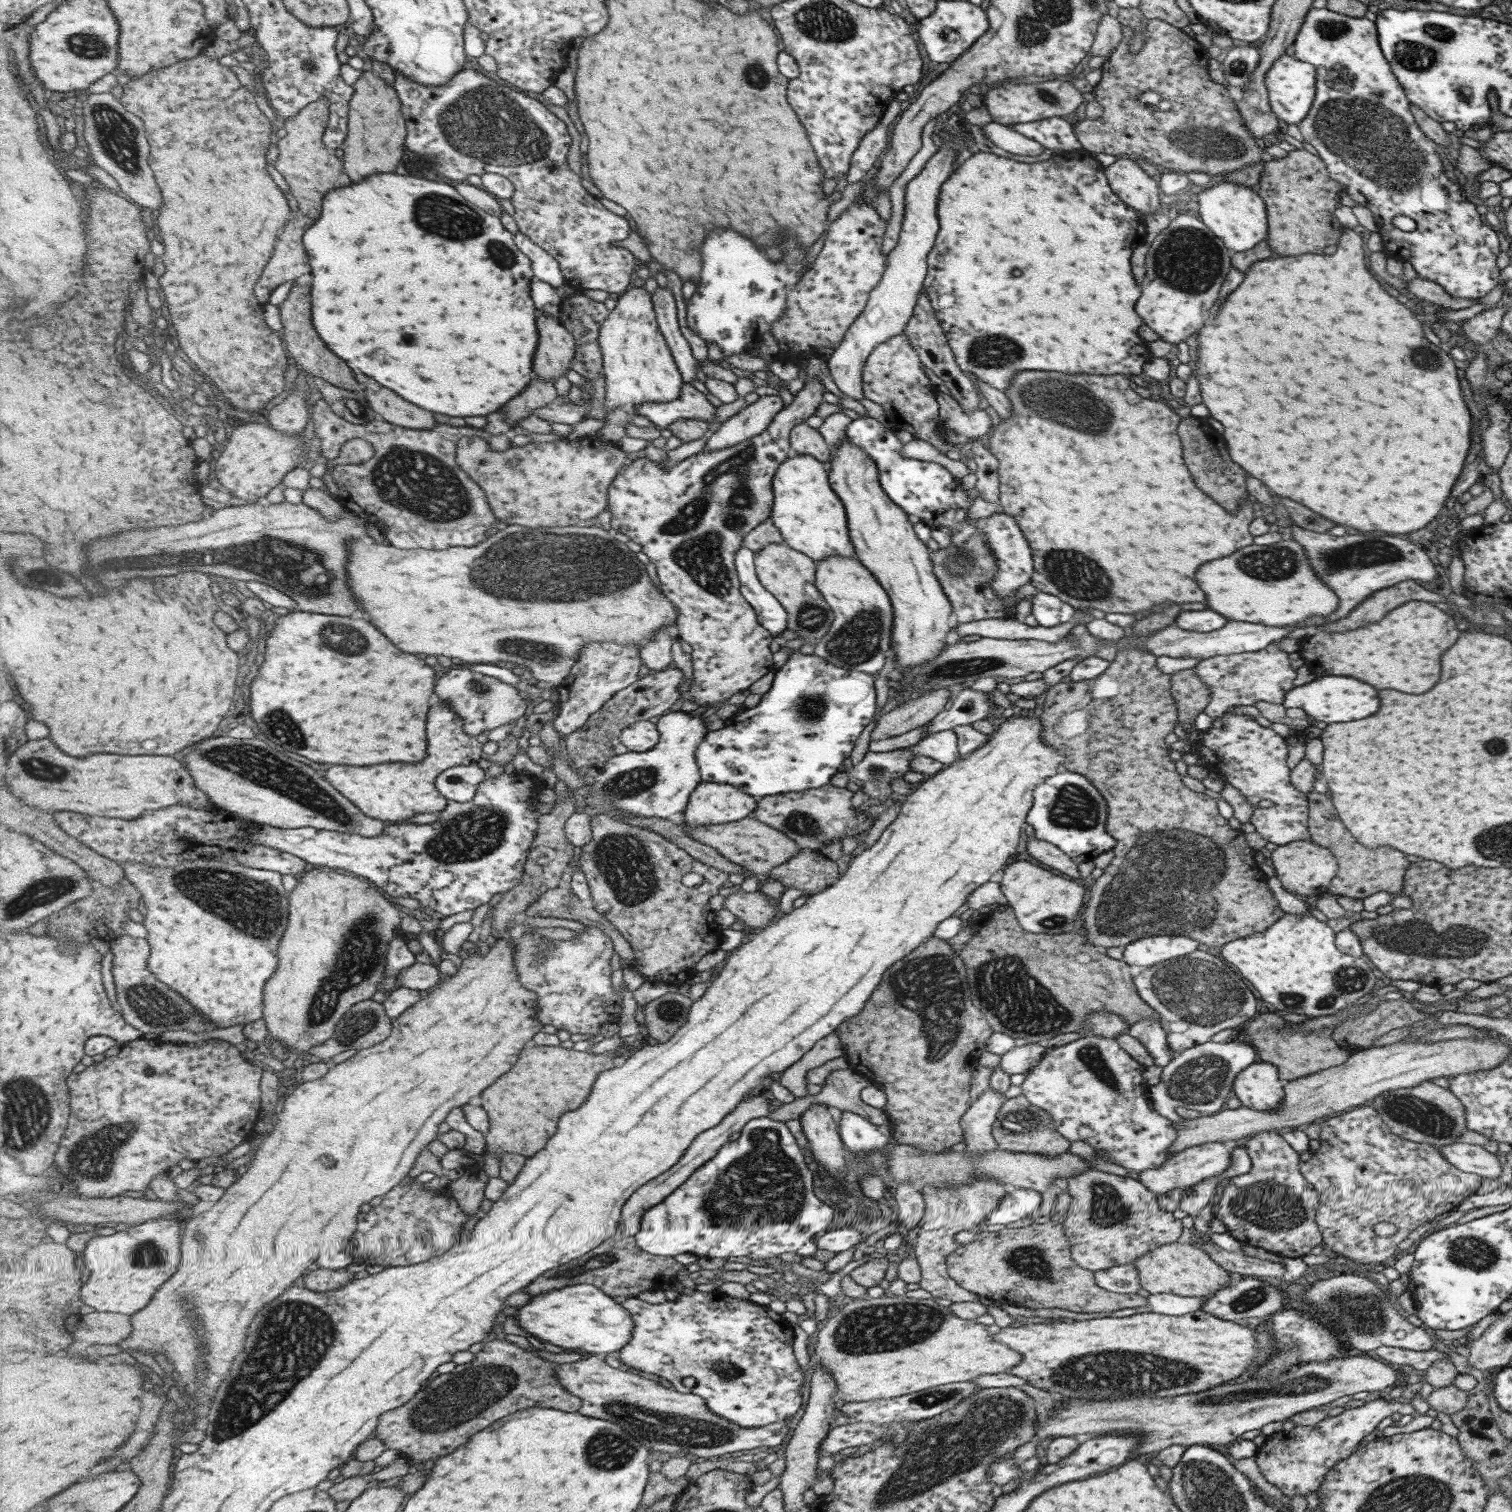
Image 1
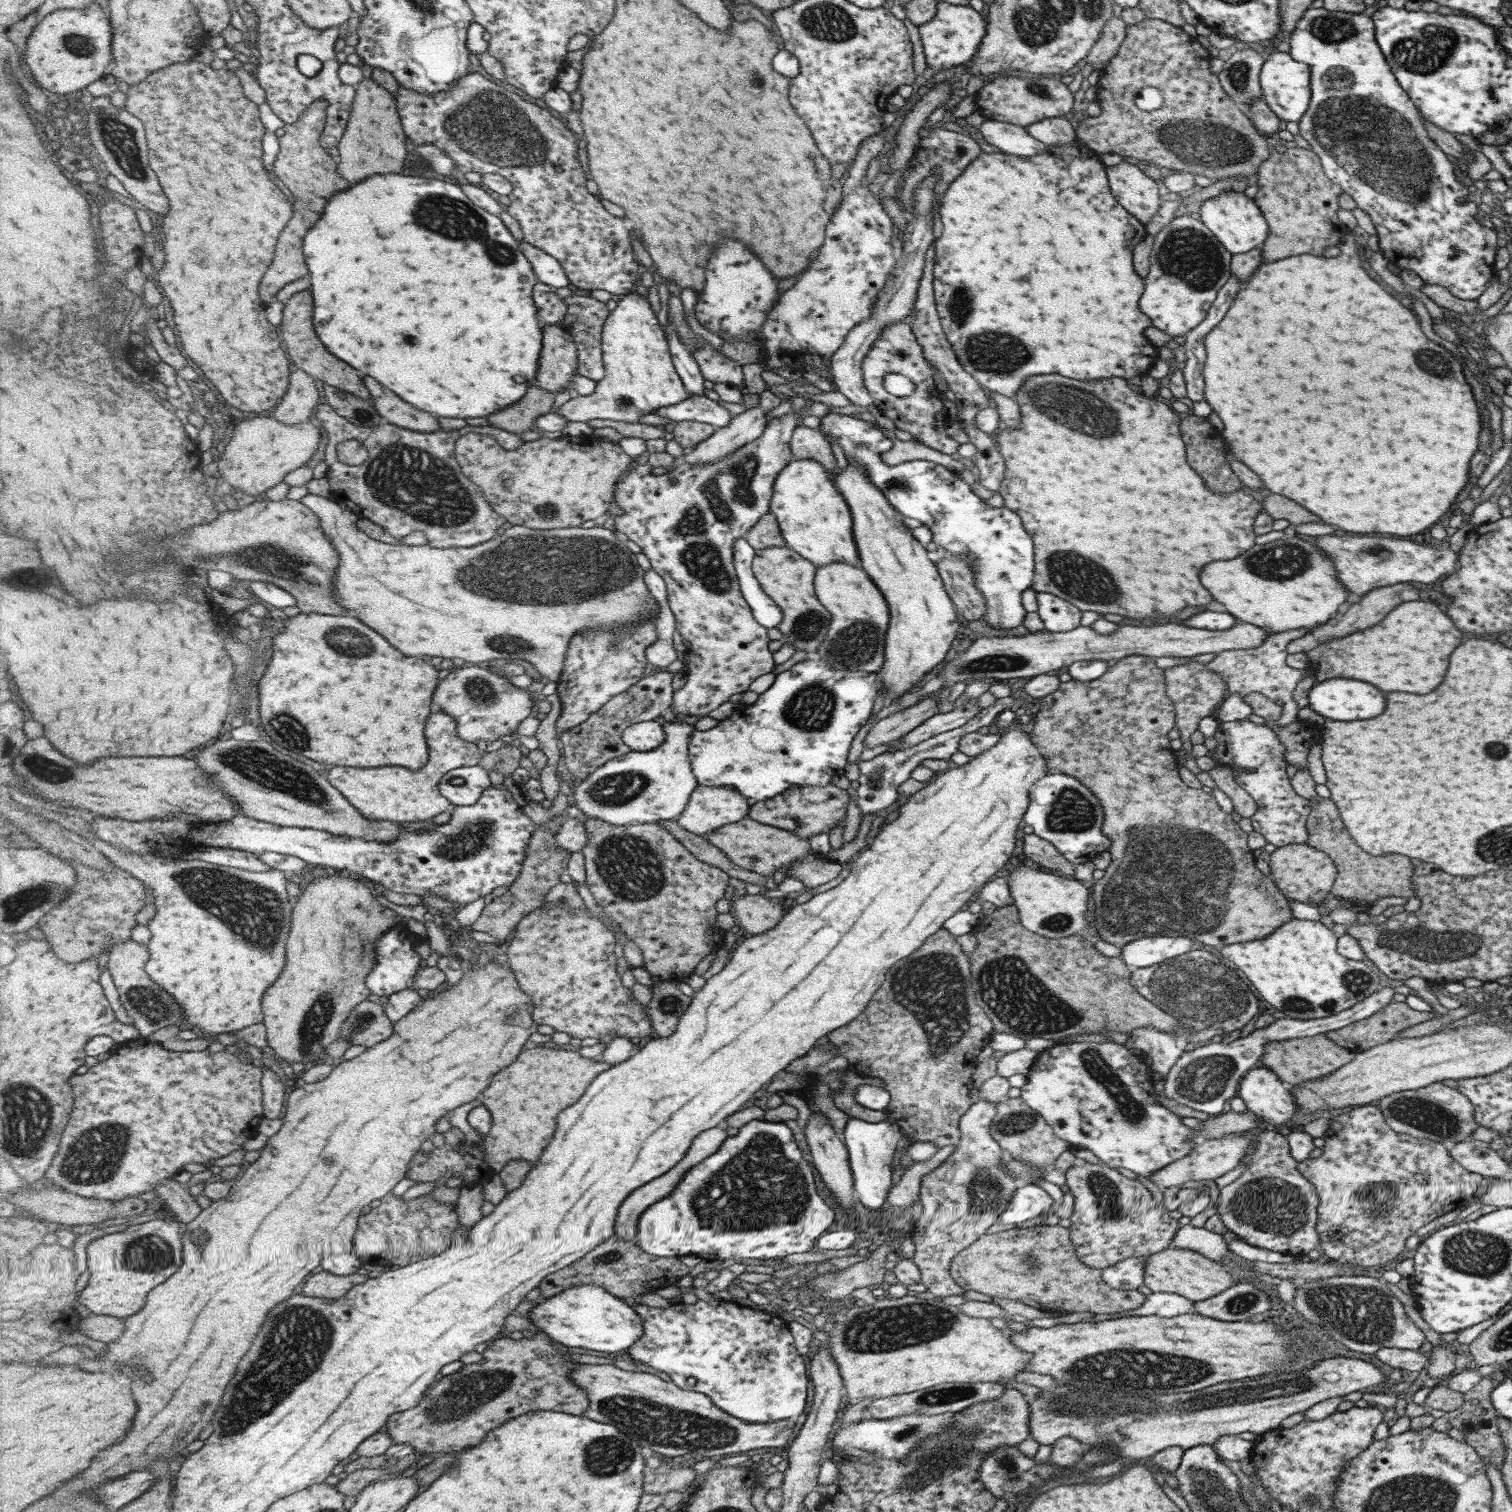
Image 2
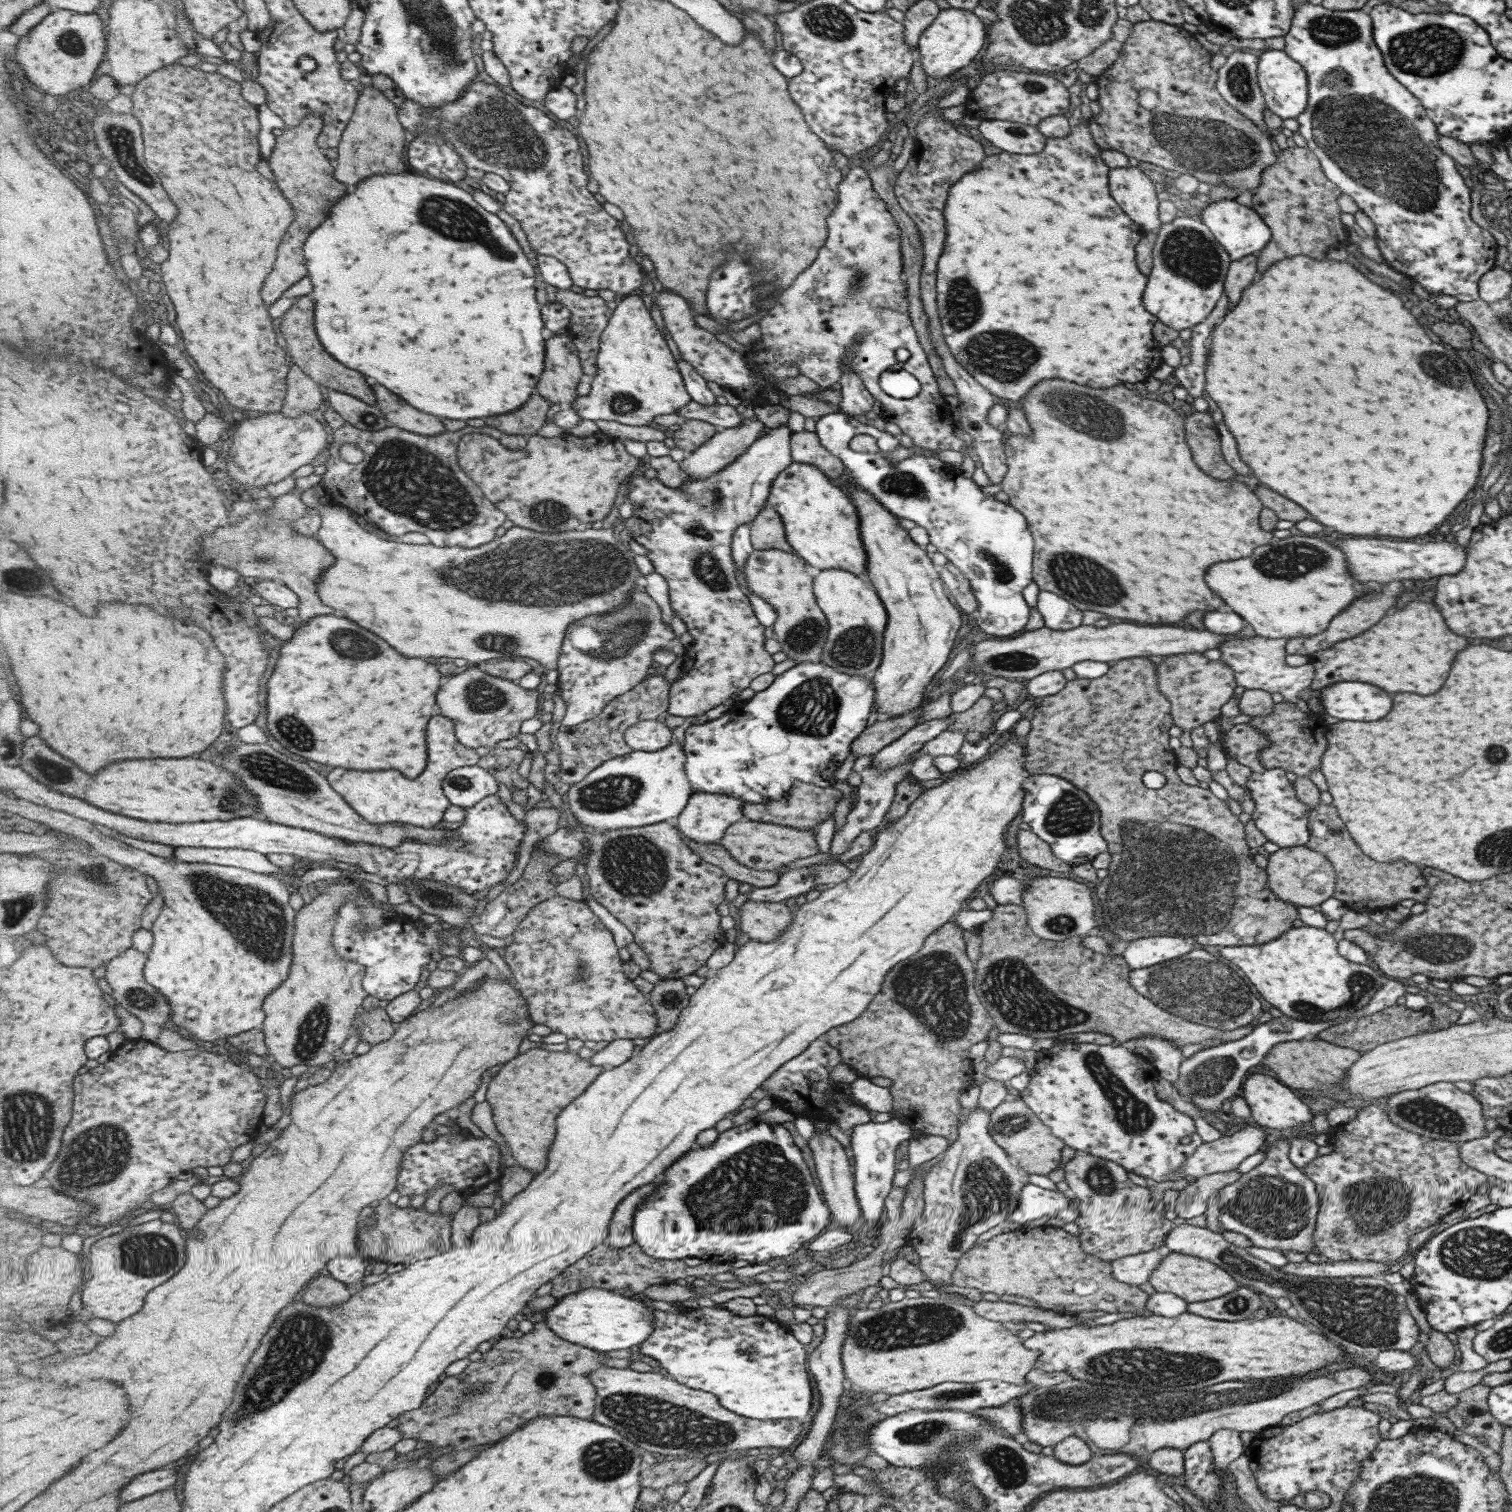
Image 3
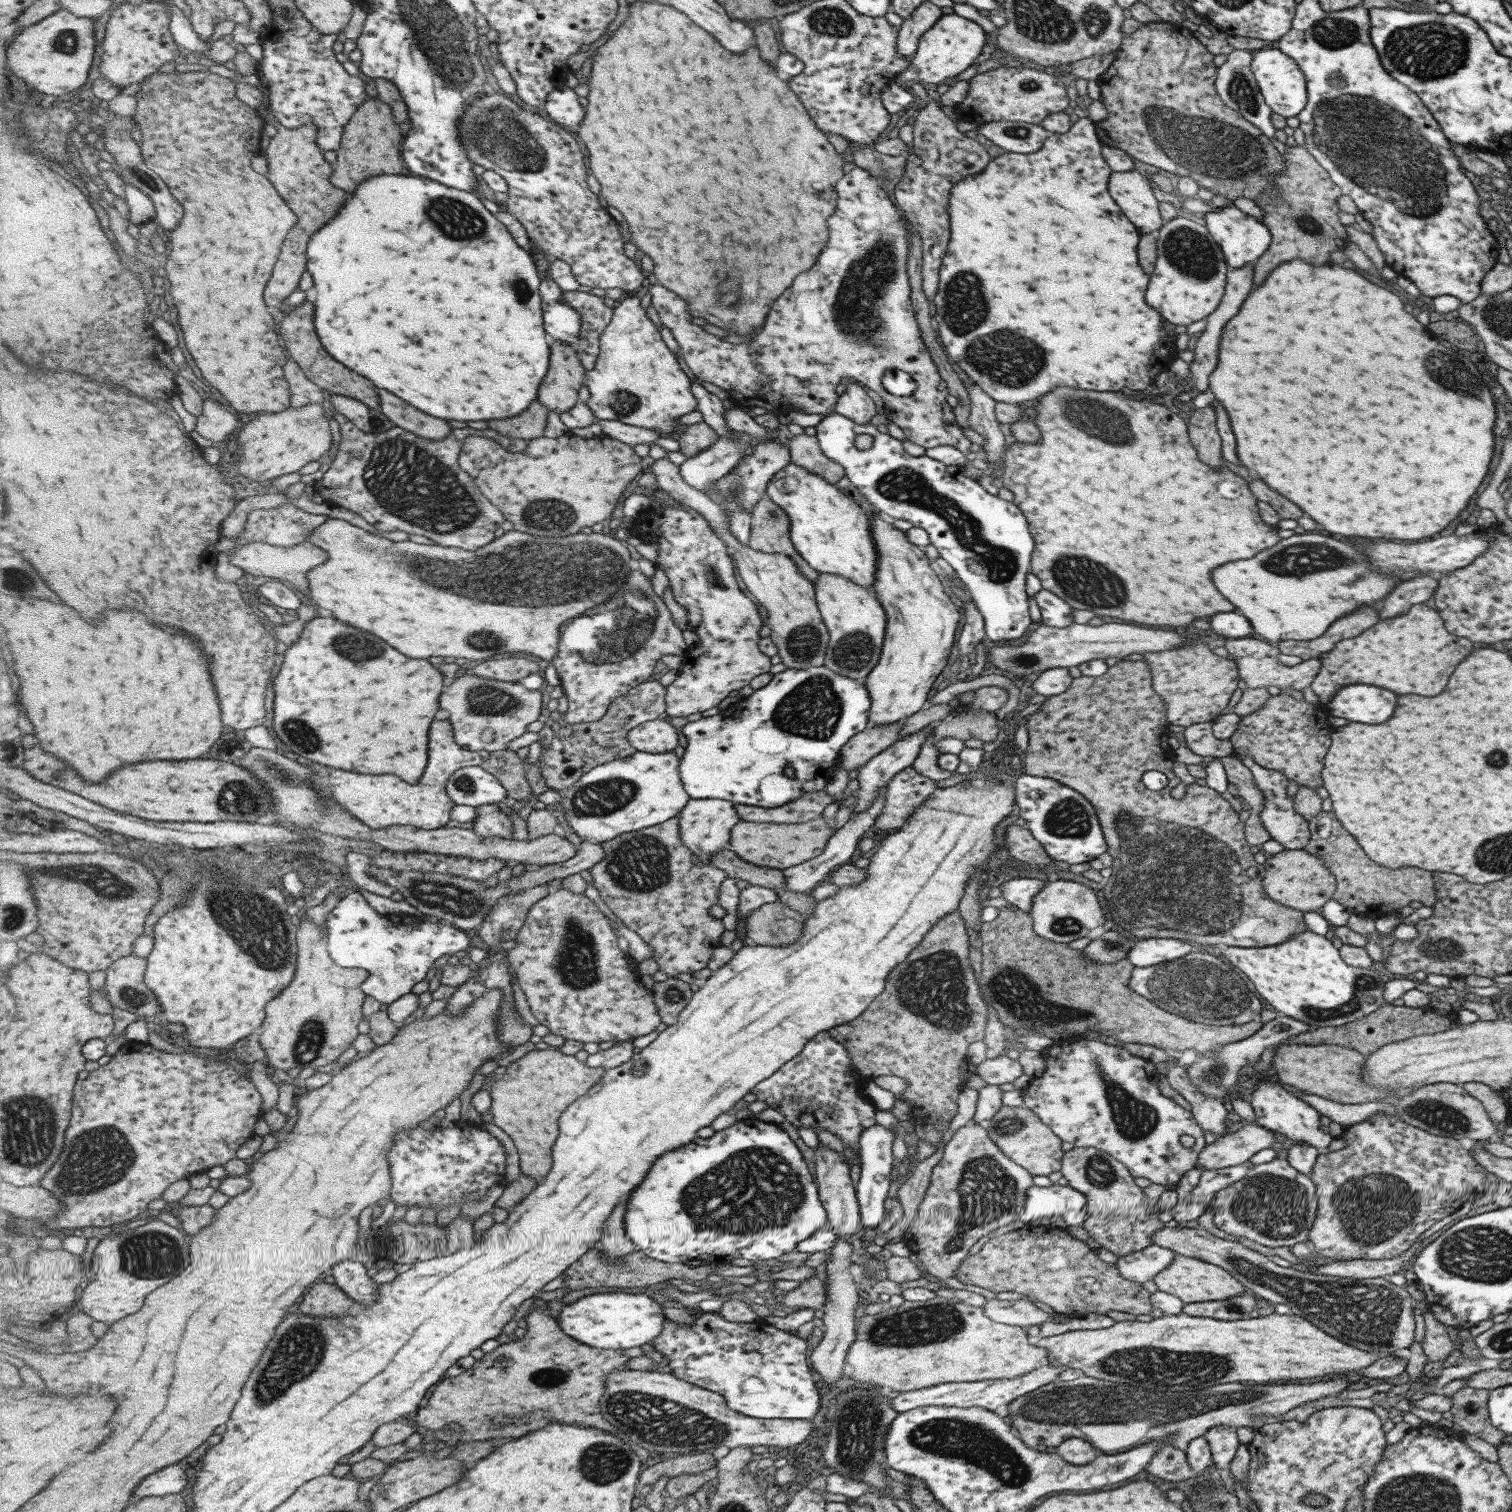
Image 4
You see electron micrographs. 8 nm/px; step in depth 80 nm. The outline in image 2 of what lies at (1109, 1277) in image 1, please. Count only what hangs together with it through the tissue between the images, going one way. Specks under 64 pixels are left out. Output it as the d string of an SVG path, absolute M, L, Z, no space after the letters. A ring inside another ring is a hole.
M1146 1256L1120 1260L1101 1269L1101 1280L1115 1290L1135 1290L1143 1280L1143 1263Z

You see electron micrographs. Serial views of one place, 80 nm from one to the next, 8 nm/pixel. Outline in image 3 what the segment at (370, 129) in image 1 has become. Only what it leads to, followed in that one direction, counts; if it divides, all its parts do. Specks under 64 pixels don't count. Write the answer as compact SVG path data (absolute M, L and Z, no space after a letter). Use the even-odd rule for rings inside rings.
M365 85L358 98L354 116L347 126L338 147L335 161L335 179L345 184L359 184L373 175L405 172L405 150L409 148L410 135L402 126L399 109L381 90Z

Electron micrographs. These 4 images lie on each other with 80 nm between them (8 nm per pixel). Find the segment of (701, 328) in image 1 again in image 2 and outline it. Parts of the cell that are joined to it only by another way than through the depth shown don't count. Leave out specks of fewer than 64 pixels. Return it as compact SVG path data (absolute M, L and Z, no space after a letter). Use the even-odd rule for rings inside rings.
M727 238L711 256L707 268L707 288L697 295L694 316L710 332L727 342L741 342L751 330L760 330L768 312L780 298L777 293L777 278L761 264L761 260L739 240Z

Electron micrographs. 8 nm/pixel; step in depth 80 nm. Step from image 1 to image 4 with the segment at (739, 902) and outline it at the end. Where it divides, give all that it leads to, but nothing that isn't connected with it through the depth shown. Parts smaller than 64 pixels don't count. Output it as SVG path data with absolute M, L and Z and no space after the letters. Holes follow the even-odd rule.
M777 900L758 906L746 918L746 934L755 945L783 946L800 934L805 915Z

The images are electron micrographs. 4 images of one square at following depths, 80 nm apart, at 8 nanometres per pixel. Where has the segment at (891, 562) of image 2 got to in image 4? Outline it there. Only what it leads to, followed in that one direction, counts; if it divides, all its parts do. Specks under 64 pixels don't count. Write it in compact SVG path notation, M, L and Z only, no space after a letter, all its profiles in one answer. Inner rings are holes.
M881 513L869 517L876 550L872 593L886 617L880 658L864 685L870 696L867 718L874 726L903 720L924 706L927 691L946 665L959 622L959 612L943 591L942 580L929 567L923 550L911 544Z

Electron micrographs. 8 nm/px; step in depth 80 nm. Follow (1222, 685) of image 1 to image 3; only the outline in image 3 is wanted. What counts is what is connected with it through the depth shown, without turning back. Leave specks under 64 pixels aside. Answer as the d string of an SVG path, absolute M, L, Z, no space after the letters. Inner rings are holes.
M1255 636L1251 639L1225 641L1218 646L1221 655L1218 660L1231 669L1236 686L1241 686L1244 690L1263 690L1270 694L1277 692L1277 694L1281 694L1284 700L1294 705L1297 694L1310 686L1315 669L1313 669L1313 662L1310 660L1303 666L1296 668L1291 668L1285 664L1286 652L1284 647L1287 640L1289 638L1267 639Z

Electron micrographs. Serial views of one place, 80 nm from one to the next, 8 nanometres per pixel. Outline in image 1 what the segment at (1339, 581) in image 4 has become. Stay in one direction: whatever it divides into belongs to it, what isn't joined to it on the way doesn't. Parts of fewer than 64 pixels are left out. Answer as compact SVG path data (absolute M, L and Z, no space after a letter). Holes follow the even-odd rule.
M1282 538L1268 546L1251 543L1231 556L1201 564L1195 572L1195 584L1205 594L1207 608L1228 621L1285 628L1307 616L1325 616L1337 606L1335 593L1311 570L1307 557L1291 538Z

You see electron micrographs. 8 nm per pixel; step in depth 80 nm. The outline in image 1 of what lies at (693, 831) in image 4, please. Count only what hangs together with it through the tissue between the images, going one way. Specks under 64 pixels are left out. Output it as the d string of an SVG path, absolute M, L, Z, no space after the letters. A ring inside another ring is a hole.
M701 782L686 806L685 820L692 827L737 822L753 816L755 799L732 784Z

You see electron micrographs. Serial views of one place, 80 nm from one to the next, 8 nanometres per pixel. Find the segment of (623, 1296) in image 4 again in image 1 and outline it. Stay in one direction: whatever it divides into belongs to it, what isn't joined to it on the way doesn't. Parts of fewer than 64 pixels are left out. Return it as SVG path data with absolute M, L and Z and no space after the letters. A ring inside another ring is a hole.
M576 1284L534 1295L528 1303L518 1308L514 1317L526 1332L532 1334L531 1341L534 1342L534 1338L540 1338L562 1347L565 1351L569 1348L572 1351L579 1350L583 1355L594 1353L599 1356L616 1356L634 1335L634 1317L631 1316L625 1305L621 1303L620 1299L611 1296L601 1288L597 1288L594 1284Z

